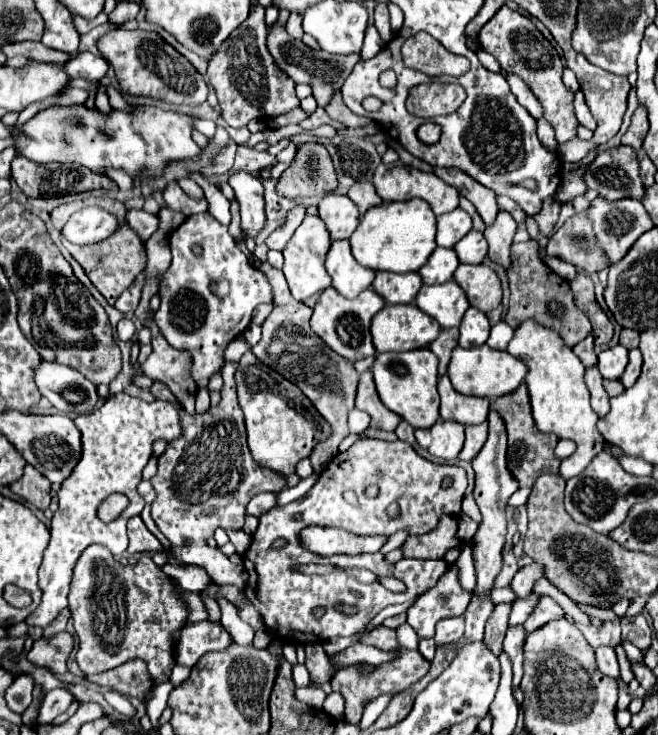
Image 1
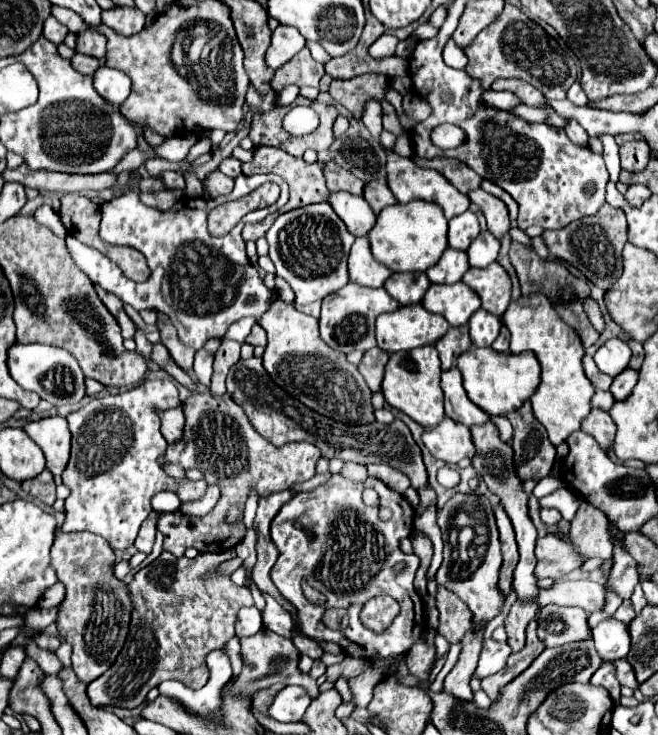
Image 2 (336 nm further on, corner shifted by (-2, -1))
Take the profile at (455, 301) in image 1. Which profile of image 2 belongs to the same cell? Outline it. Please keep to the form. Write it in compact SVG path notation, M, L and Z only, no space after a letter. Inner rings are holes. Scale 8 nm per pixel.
M459 281L453 285L431 285L423 297L423 307L443 315L453 327L459 327L481 307L481 299L471 287Z

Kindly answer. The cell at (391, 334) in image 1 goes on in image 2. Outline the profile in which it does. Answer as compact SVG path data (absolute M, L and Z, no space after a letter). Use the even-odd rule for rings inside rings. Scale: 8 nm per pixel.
M421 303L399 307L377 319L377 343L383 351L407 351L421 345L435 345L449 329L447 319L427 313Z

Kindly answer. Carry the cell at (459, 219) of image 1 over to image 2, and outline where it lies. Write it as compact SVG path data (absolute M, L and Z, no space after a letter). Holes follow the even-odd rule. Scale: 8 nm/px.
M465 211L449 221L449 247L465 251L479 235L479 219L475 213Z

